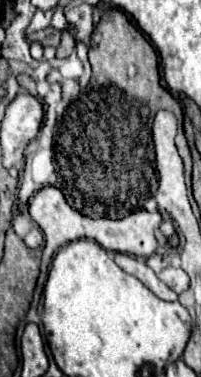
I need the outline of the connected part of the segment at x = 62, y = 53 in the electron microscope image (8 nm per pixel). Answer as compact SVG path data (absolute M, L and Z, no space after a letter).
M70 27L70 31L64 31L64 33L62 33L62 43L60 43L58 49L56 49L56 57L58 57L58 59L64 59L64 57L68 57L72 51L74 51L74 29Z

